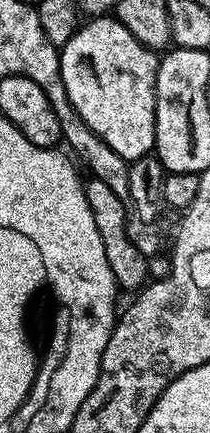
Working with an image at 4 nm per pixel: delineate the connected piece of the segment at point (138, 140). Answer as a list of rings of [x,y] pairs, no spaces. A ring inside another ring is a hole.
[[[96,16],[85,21],[66,45],[59,47],[62,83],[69,96],[69,102],[85,121],[118,156],[131,160],[147,158],[156,144],[156,67],[157,51],[148,49],[115,18]]]

